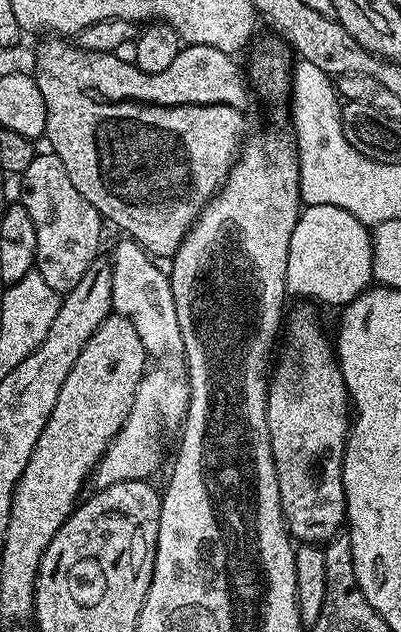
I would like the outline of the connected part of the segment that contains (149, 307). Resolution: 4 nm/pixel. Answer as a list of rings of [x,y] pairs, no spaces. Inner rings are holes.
[[[120,239],[112,249],[110,264],[112,266],[112,307],[119,316],[130,319],[138,337],[142,339],[144,350],[149,358],[168,359],[171,353],[179,354],[180,328],[178,311],[174,307],[174,291],[167,272],[159,269],[141,245],[131,239]],[[156,264],[156,265],[155,265]],[[160,357],[160,358],[156,358]]]

